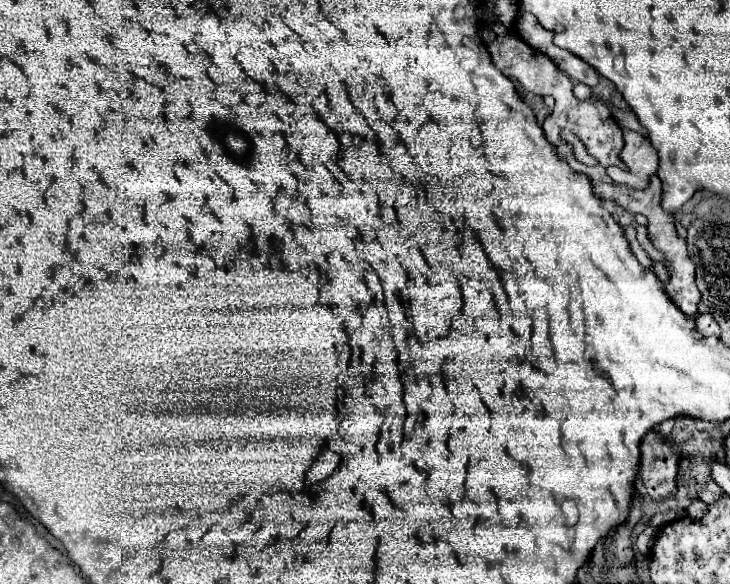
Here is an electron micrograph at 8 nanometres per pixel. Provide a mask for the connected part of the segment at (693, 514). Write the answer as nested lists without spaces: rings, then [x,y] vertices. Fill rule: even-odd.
[[[694,500],[686,510],[686,514],[694,520],[700,520],[700,516],[704,516],[704,512],[708,512],[708,504],[702,502],[702,500]]]

